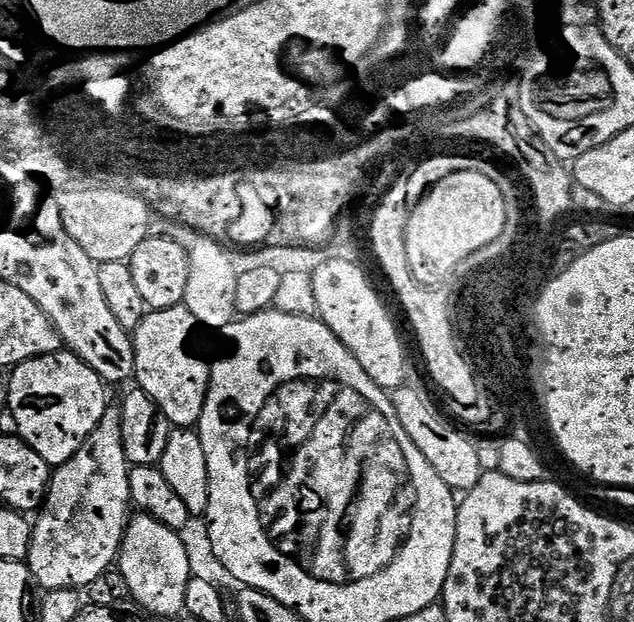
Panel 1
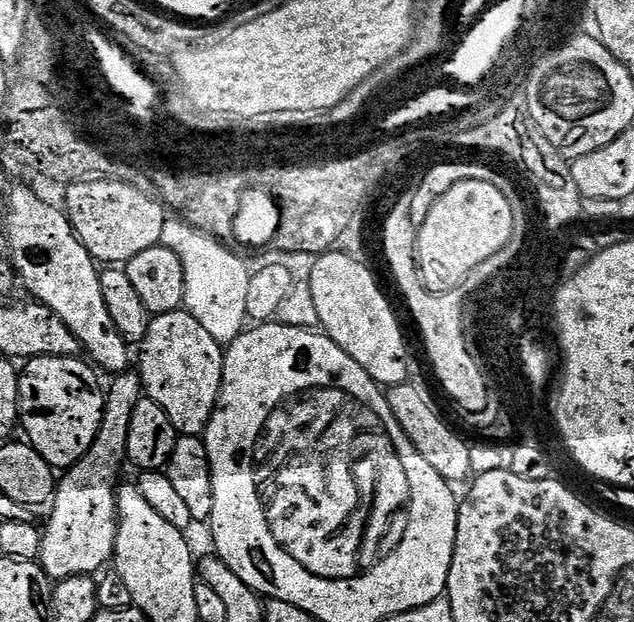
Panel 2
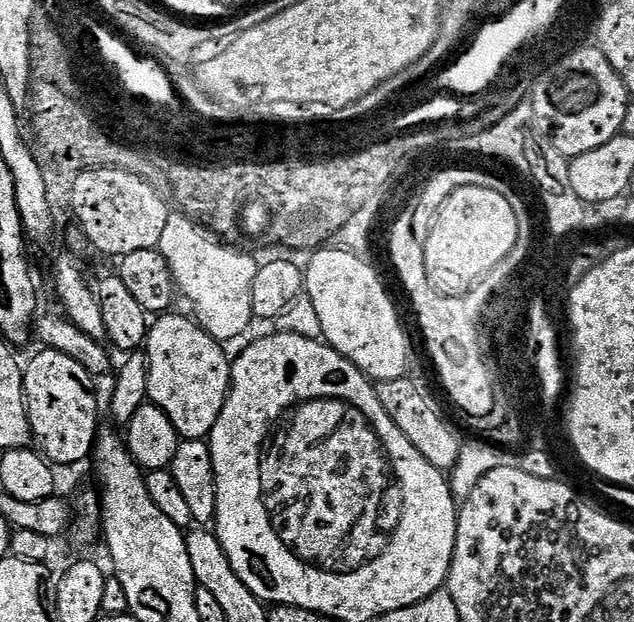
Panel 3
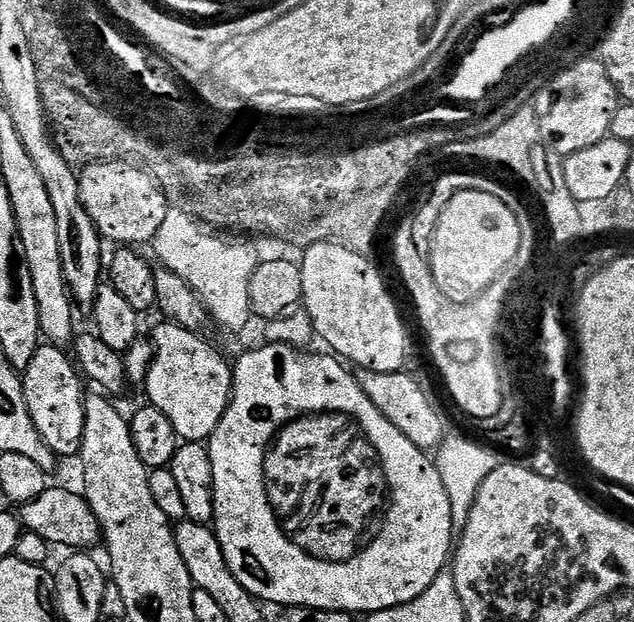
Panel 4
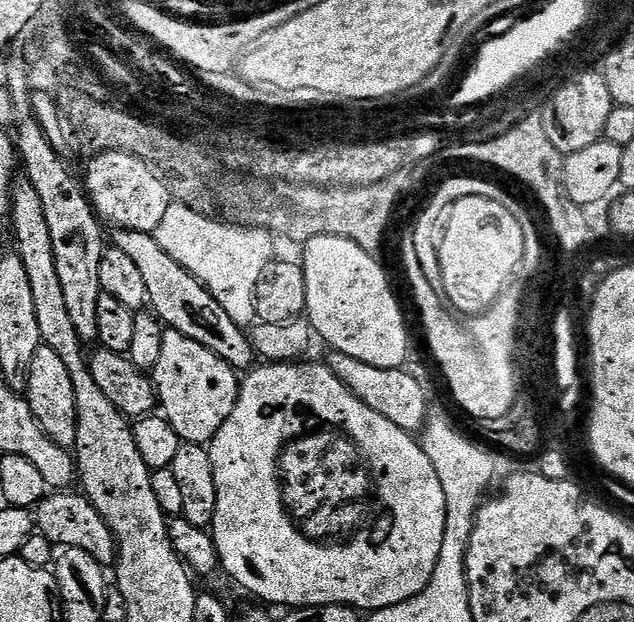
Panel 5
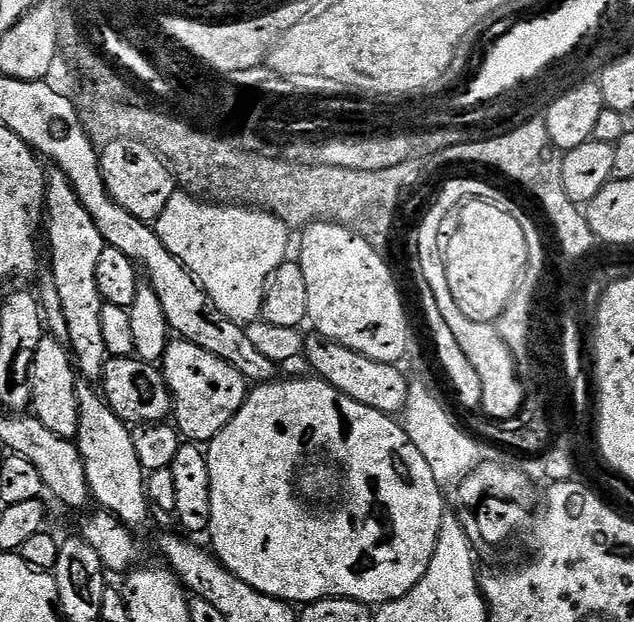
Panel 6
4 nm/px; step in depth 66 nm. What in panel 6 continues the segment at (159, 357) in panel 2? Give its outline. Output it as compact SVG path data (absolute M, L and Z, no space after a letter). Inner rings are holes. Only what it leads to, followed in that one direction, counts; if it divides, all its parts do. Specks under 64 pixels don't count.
M173 339L164 351L162 371L168 389L172 395L172 407L174 409L174 427L181 437L188 442L207 442L215 438L238 414L238 410L244 405L244 399L248 396L250 385L230 362L222 362L222 358L214 358L210 350L202 350L202 346L194 346L188 340Z

